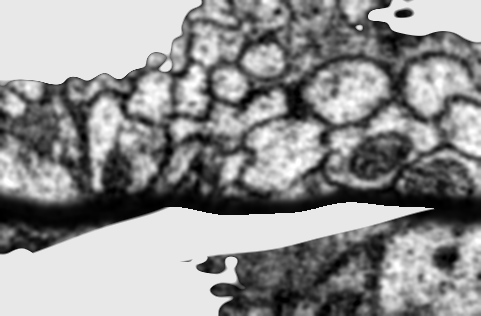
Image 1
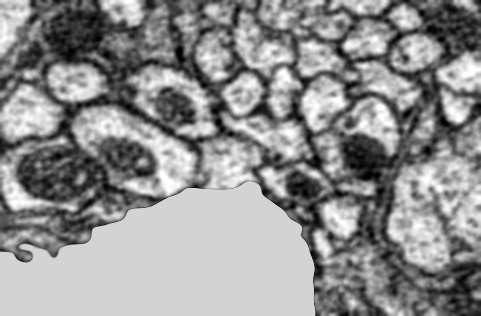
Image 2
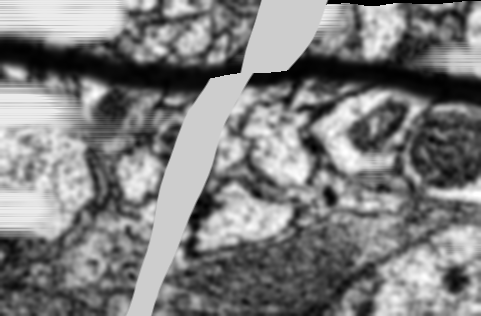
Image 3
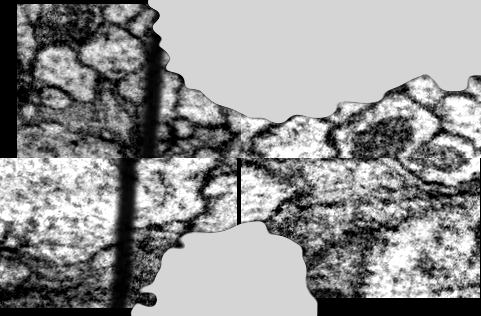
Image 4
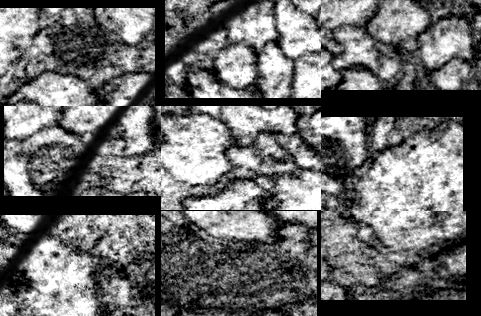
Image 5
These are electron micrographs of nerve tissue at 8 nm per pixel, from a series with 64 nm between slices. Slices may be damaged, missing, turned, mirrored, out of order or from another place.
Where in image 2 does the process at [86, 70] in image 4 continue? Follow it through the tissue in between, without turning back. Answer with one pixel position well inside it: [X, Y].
[467, 73]

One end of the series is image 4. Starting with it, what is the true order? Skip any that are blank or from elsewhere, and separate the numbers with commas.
4, 1, 5, 3, 2

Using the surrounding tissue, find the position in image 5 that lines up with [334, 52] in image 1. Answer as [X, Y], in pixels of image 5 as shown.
[150, 65]

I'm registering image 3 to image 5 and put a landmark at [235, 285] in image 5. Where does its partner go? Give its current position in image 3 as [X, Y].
[248, 291]

